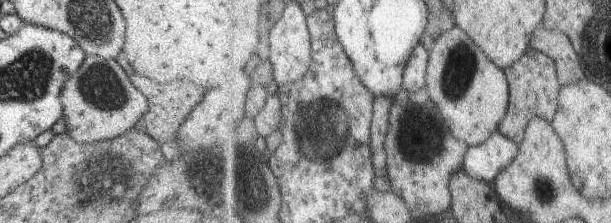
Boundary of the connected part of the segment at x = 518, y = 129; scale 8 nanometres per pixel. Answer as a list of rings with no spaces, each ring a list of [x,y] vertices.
[[[533,47],[521,61],[506,70],[512,85],[512,98],[509,115],[501,124],[500,132],[522,144],[526,140],[531,121],[536,117],[544,117],[550,122],[557,117],[561,109],[560,99],[564,85],[560,78],[558,61]]]

